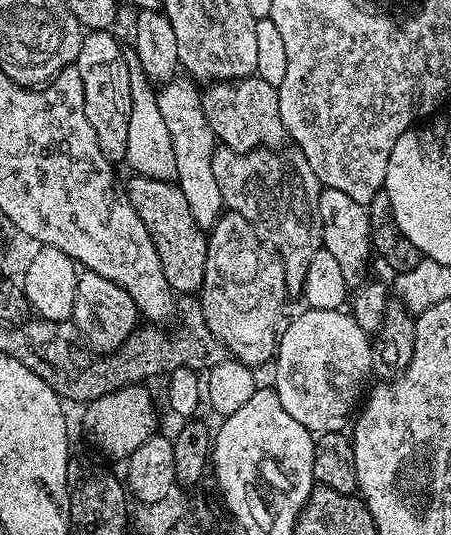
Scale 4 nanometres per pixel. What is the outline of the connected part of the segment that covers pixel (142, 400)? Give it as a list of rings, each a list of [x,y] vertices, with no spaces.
[[[128,385],[119,387],[105,397],[97,397],[92,403],[86,404],[83,423],[91,434],[91,439],[107,455],[115,459],[126,461],[131,454],[149,437],[153,437],[160,430],[159,415],[155,412],[155,403],[143,385]]]

